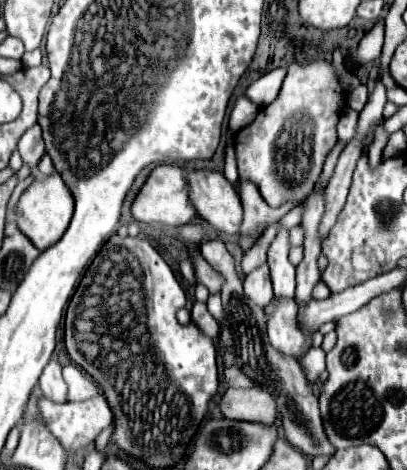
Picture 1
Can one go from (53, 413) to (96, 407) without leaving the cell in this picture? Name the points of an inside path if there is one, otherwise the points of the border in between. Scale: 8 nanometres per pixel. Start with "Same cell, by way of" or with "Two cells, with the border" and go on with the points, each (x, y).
Same cell, by way of (76, 409)

